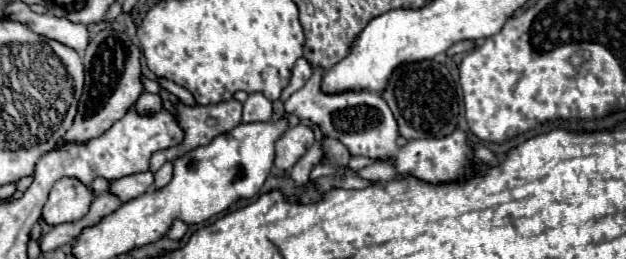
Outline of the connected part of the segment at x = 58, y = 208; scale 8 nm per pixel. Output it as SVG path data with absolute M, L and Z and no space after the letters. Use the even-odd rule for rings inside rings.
M61 178L49 192L41 218L49 226L81 220L89 212L93 192L75 178Z

